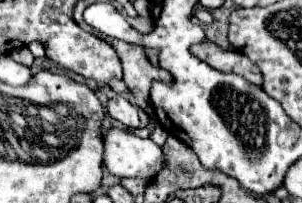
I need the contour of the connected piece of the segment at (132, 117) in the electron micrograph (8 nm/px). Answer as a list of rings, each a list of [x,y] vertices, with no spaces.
[[[116,96],[116,98],[108,100],[106,112],[108,112],[108,116],[112,116],[114,120],[122,122],[126,128],[140,128],[138,106],[132,104],[130,100],[122,98],[122,96]]]

